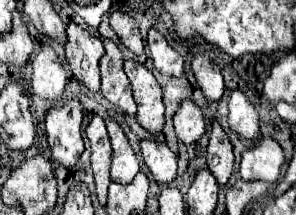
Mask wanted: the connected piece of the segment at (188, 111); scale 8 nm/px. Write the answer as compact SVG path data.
M183 100L179 110L173 116L175 132L177 138L185 144L193 144L201 138L205 132L205 122L203 122L203 110L193 102L193 100Z

